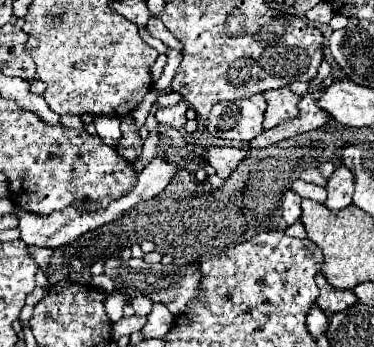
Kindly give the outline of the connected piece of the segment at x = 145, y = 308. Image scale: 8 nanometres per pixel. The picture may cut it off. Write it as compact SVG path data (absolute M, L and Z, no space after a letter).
M137 296L131 300L131 306L135 310L137 316L147 316L151 312L151 306L153 306L153 300L149 300L147 296Z

